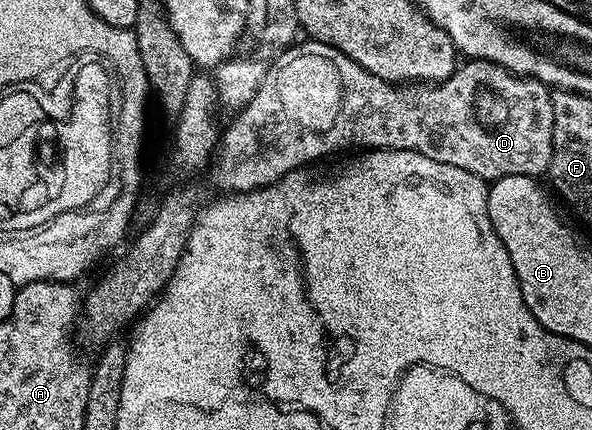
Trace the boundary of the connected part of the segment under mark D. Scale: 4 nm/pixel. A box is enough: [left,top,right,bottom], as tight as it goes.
[210,38,554,194]

